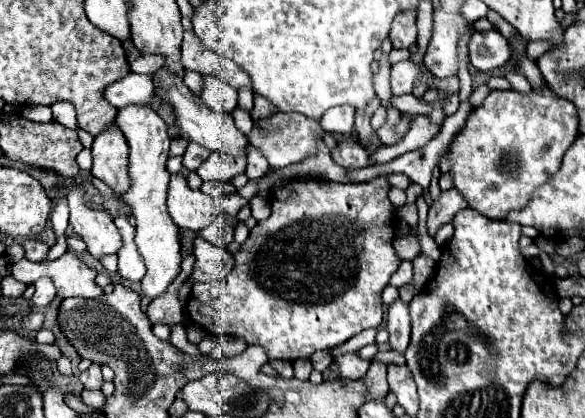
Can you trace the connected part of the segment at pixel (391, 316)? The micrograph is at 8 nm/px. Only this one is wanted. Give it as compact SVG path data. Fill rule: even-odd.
M397 299L393 305L389 305L387 311L387 329L391 333L389 343L395 351L405 353L409 345L411 335L411 317L409 317L409 303Z

